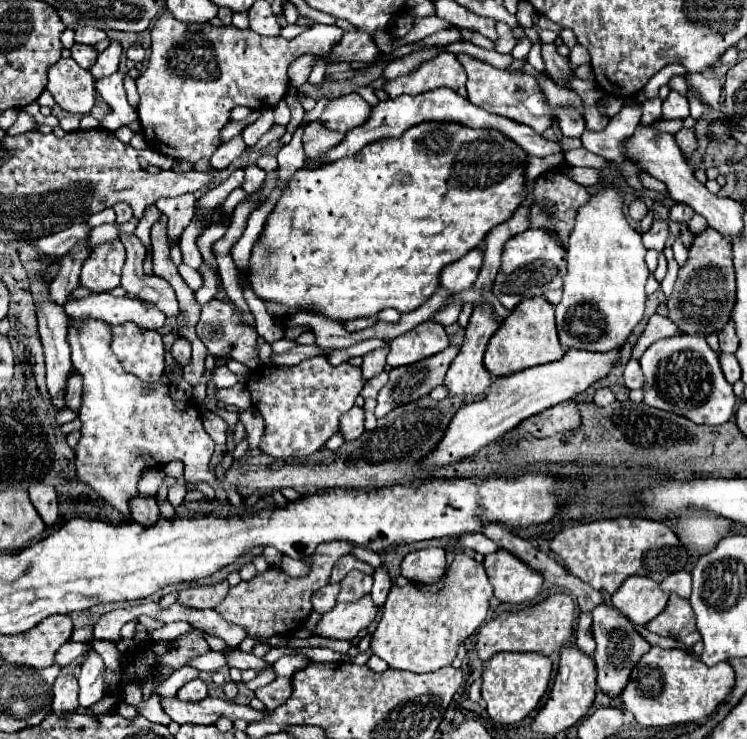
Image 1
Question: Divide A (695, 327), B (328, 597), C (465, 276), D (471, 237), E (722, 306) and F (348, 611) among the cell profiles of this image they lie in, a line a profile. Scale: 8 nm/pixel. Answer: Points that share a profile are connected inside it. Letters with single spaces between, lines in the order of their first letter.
A E
B
C
D
F

